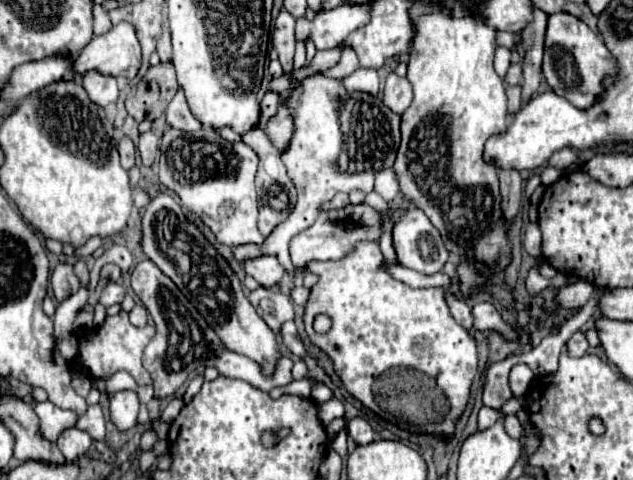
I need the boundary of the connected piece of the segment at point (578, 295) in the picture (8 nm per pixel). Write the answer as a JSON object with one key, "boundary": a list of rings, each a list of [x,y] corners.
{"boundary":[[[577,279],[573,285],[559,289],[557,303],[561,307],[567,307],[567,309],[579,309],[587,303],[587,299],[591,297],[591,291],[593,291],[591,283],[583,281],[583,279]]]}

